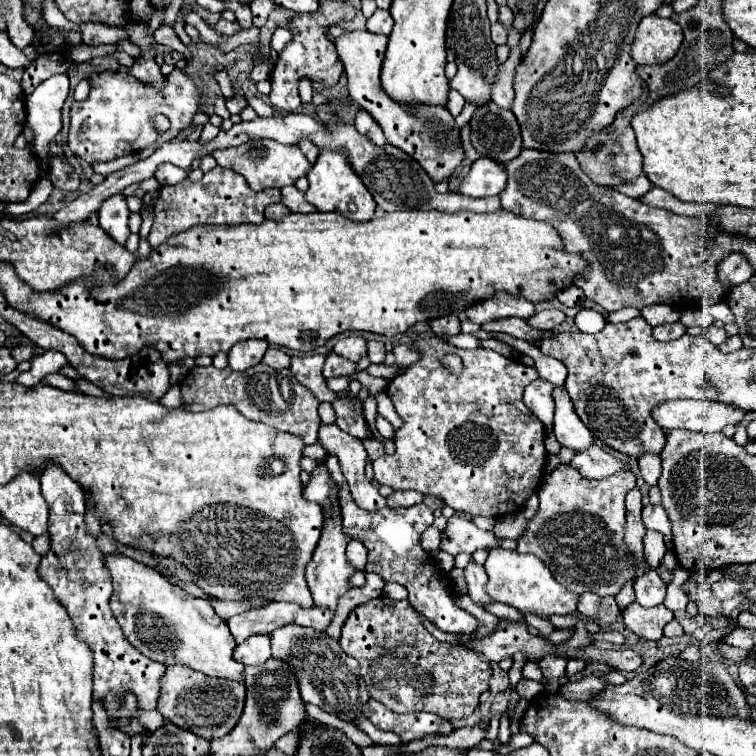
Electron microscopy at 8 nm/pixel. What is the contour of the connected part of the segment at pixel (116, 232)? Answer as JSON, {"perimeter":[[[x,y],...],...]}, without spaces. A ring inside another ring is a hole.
{"perimeter":[[[114,194],[110,200],[106,200],[100,210],[100,226],[118,242],[124,244],[126,238],[130,236],[130,228],[128,228],[128,206],[126,206],[126,198],[122,194]]]}

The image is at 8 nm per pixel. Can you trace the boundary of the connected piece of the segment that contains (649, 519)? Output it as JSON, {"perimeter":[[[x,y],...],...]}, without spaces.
{"perimeter":[[[648,504],[642,510],[642,522],[648,530],[658,530],[664,534],[666,540],[672,540],[672,532],[670,532],[670,520],[666,516],[666,510],[662,506],[652,506]]]}

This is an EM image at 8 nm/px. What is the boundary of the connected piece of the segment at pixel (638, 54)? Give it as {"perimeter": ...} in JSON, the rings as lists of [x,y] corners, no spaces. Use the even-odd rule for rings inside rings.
{"perimeter":[[[646,16],[636,30],[632,44],[632,60],[636,64],[668,62],[682,44],[682,28],[670,18]]]}

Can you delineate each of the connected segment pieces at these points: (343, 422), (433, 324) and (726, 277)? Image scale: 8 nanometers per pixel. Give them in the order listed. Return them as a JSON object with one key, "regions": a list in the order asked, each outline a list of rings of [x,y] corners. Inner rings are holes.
{"regions":[[[[342,396],[332,402],[336,410],[336,426],[344,432],[348,432],[354,438],[368,438],[368,422],[364,418],[364,408],[358,398]]],[[[448,314],[448,316],[440,316],[436,320],[428,322],[432,332],[436,336],[454,336],[460,334],[460,320],[456,318],[456,314]]],[[[730,254],[718,264],[718,280],[728,286],[748,282],[752,278],[752,274],[754,274],[754,270],[742,254]]]]}

